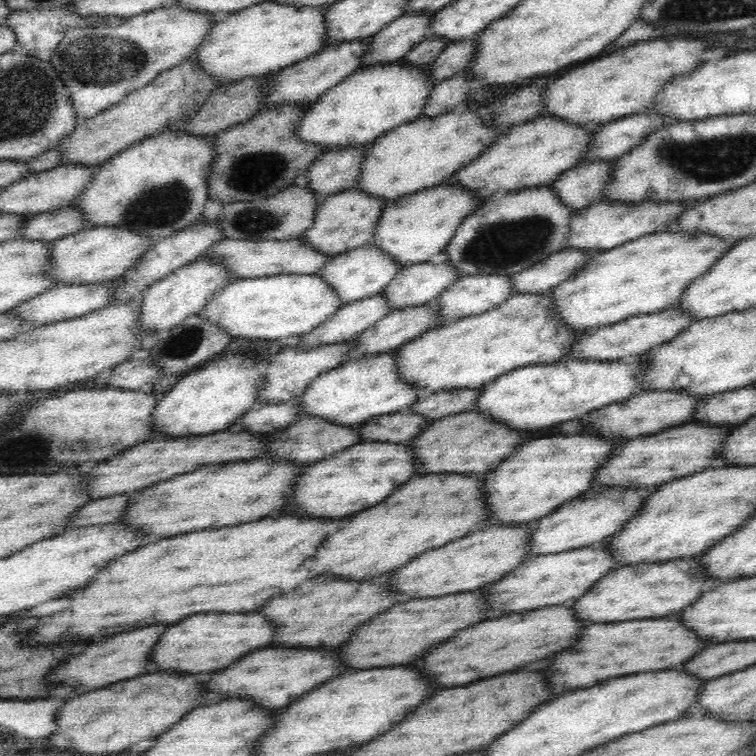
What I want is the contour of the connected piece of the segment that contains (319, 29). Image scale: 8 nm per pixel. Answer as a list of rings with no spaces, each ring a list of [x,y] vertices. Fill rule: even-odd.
[[[264,1],[221,17],[190,58],[210,77],[235,83],[246,77],[263,77],[302,62],[329,48],[324,12],[328,7],[286,5]]]

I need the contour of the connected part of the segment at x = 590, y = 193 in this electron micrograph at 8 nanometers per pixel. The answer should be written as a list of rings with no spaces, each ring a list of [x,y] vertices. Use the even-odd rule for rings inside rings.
[[[610,161],[584,162],[572,170],[566,170],[552,184],[552,189],[562,203],[574,210],[586,209],[601,202],[606,184],[612,178]]]

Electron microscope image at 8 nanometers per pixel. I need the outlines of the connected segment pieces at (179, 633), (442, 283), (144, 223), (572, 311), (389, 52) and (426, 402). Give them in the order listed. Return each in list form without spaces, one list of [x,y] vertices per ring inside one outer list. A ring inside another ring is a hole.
[[[260,612],[244,614],[196,614],[174,624],[150,654],[150,666],[162,671],[178,671],[184,674],[207,676],[220,671],[240,658],[270,647],[276,626]]]
[[[448,260],[418,263],[400,270],[380,295],[395,310],[427,305],[461,277]]]
[[[165,130],[144,139],[102,163],[70,207],[78,207],[86,224],[94,227],[116,226],[152,238],[169,237],[202,217],[209,199],[208,178],[216,158],[214,137]]]
[[[660,230],[601,251],[574,276],[546,293],[554,299],[559,318],[575,333],[582,334],[674,307],[684,290],[708,272],[732,246],[734,243],[710,233]]]
[[[408,13],[386,24],[370,37],[361,68],[400,61],[414,46],[428,39],[432,18],[434,13]]]
[[[480,389],[443,390],[437,393],[423,393],[410,408],[408,413],[418,413],[432,421],[472,411],[474,402],[480,398]]]

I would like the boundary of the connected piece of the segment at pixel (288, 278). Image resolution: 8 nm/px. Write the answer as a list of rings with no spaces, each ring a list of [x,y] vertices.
[[[282,274],[244,278],[222,286],[199,312],[207,322],[220,326],[233,338],[275,341],[302,337],[325,324],[344,306],[344,301],[320,275]]]

